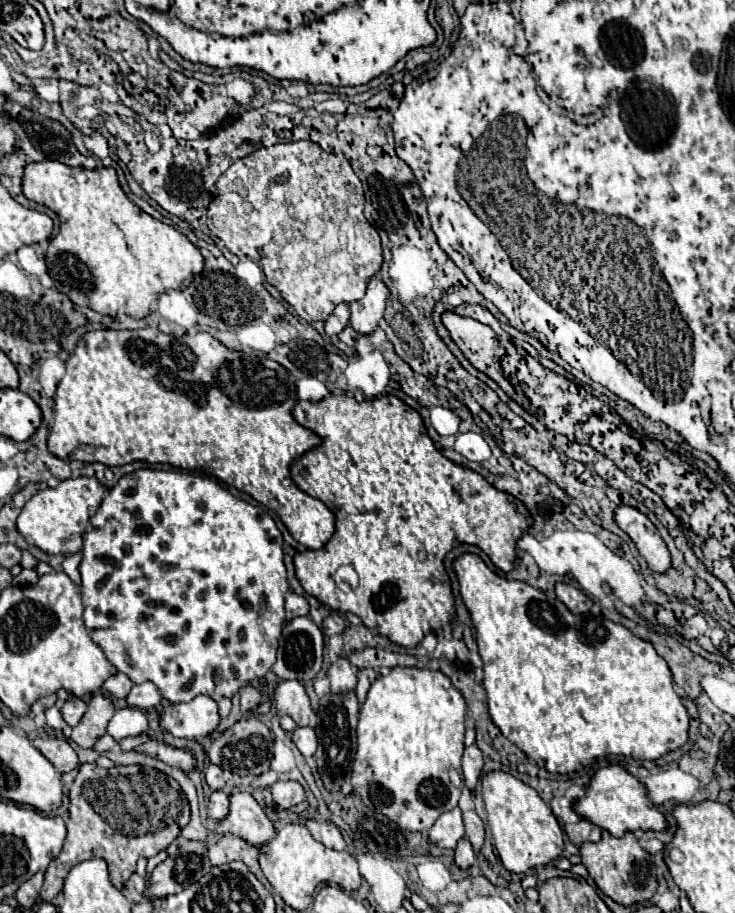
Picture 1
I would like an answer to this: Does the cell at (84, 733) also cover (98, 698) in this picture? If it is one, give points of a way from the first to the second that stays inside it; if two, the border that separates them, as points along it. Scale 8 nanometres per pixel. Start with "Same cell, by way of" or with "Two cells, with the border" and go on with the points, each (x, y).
Same cell, by way of (95, 716)

